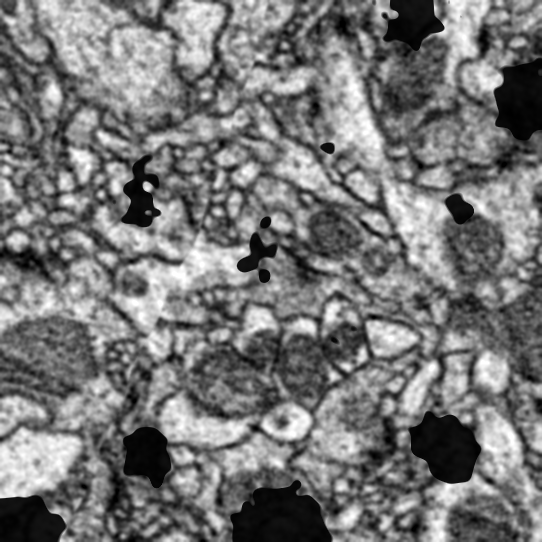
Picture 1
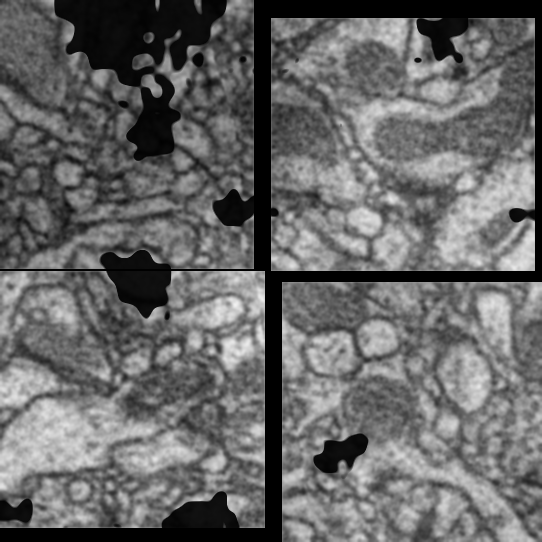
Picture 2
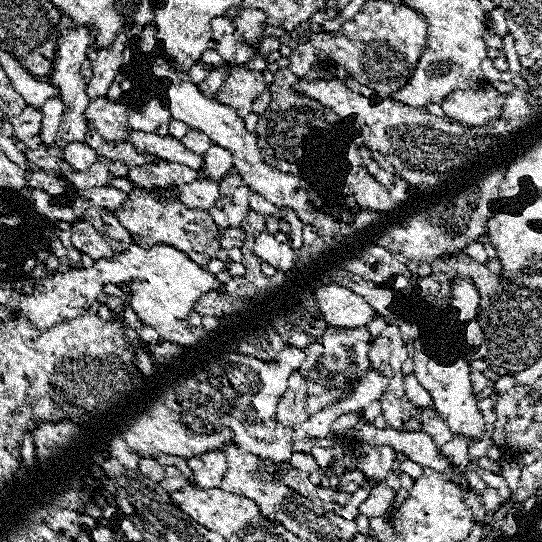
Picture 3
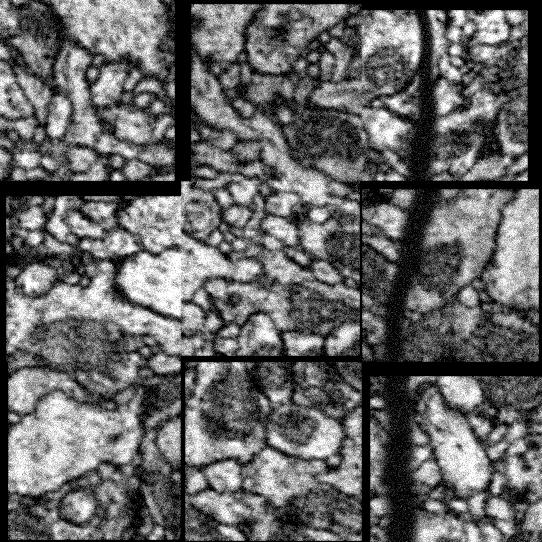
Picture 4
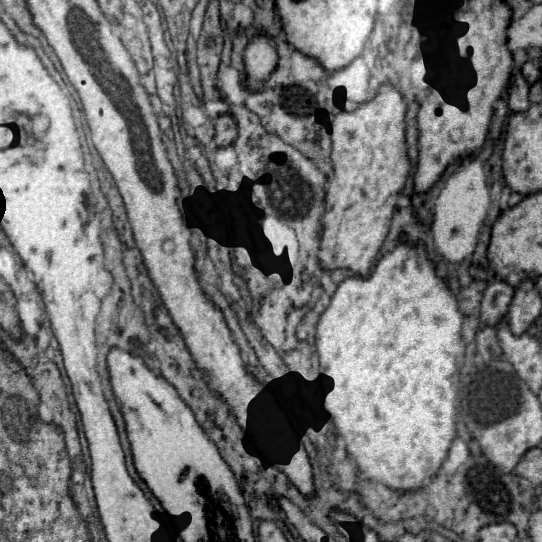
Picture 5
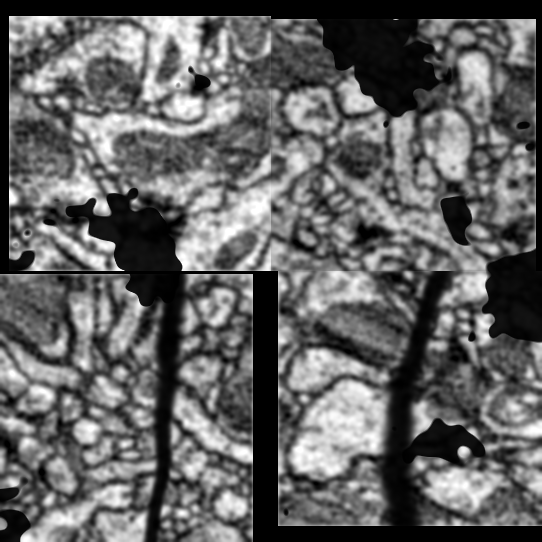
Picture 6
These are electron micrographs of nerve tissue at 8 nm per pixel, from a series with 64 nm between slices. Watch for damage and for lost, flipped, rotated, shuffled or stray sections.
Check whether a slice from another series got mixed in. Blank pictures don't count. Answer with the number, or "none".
5

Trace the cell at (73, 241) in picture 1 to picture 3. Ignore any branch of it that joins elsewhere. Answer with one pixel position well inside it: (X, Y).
(85, 239)

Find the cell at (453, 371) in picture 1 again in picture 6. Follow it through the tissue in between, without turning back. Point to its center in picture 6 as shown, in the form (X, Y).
(426, 176)

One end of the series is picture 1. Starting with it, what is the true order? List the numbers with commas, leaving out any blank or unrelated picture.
1, 4, 3, 6, 2

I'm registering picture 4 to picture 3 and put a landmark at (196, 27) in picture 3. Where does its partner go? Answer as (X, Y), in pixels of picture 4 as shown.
(226, 38)

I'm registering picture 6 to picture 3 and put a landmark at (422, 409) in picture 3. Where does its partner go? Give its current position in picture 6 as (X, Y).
(429, 185)

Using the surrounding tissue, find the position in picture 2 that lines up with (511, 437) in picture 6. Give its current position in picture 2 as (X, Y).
(255, 462)

